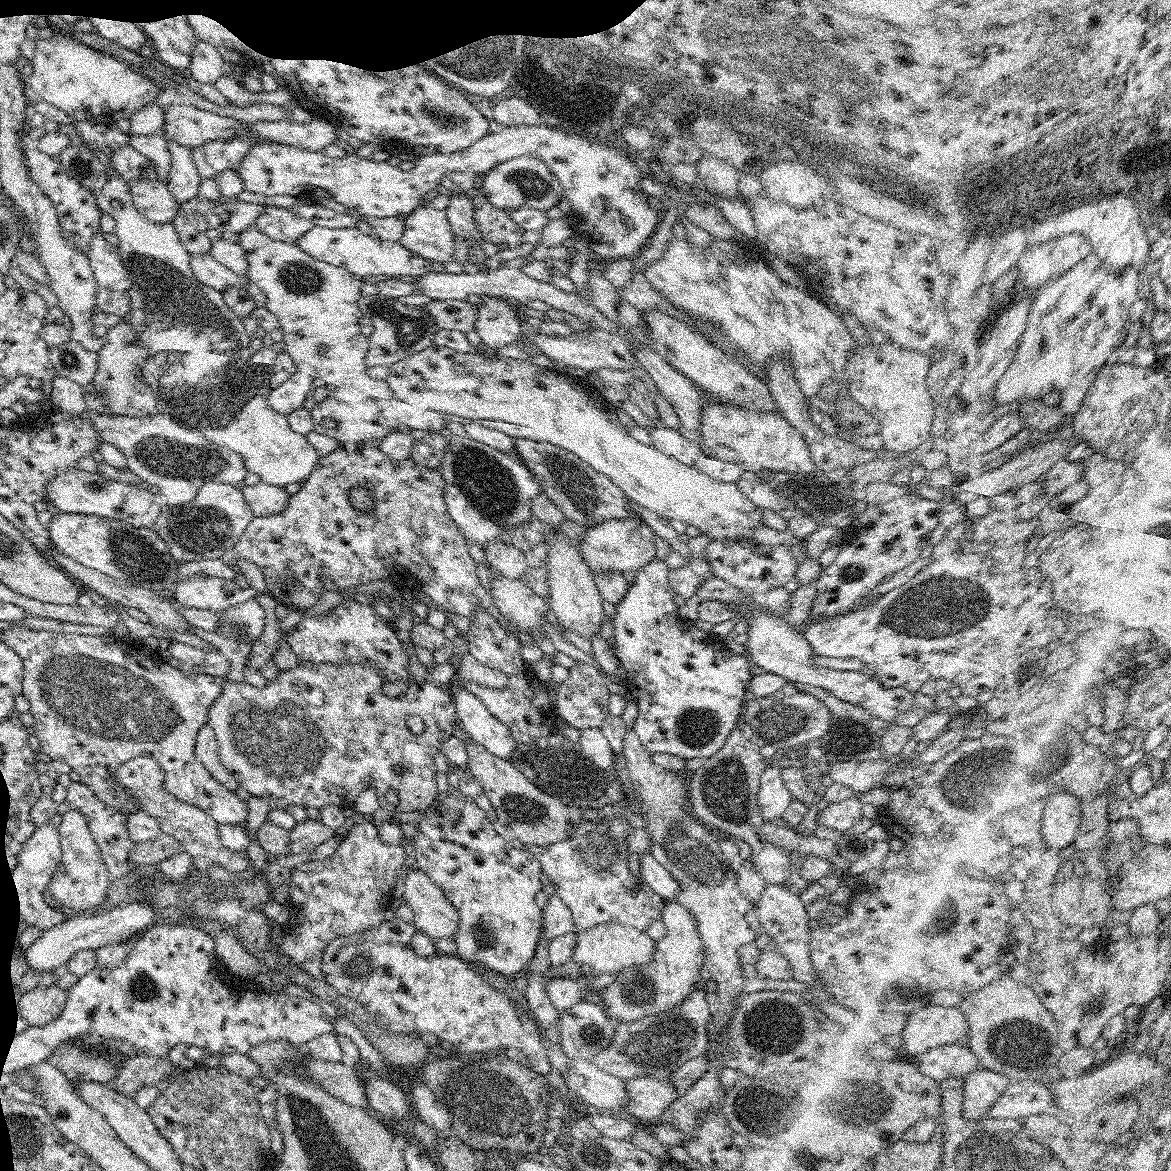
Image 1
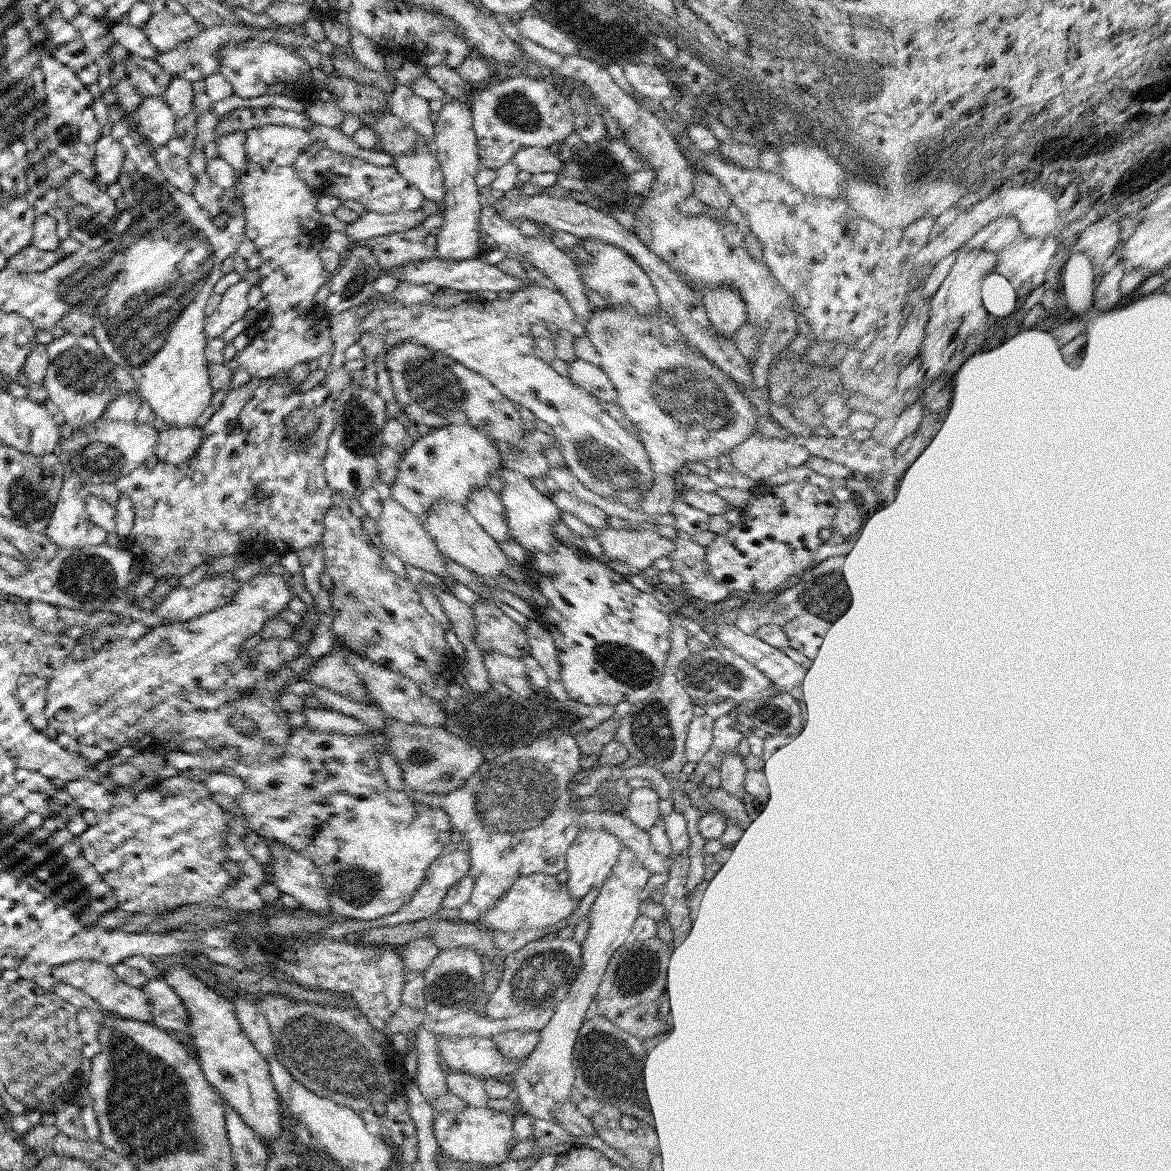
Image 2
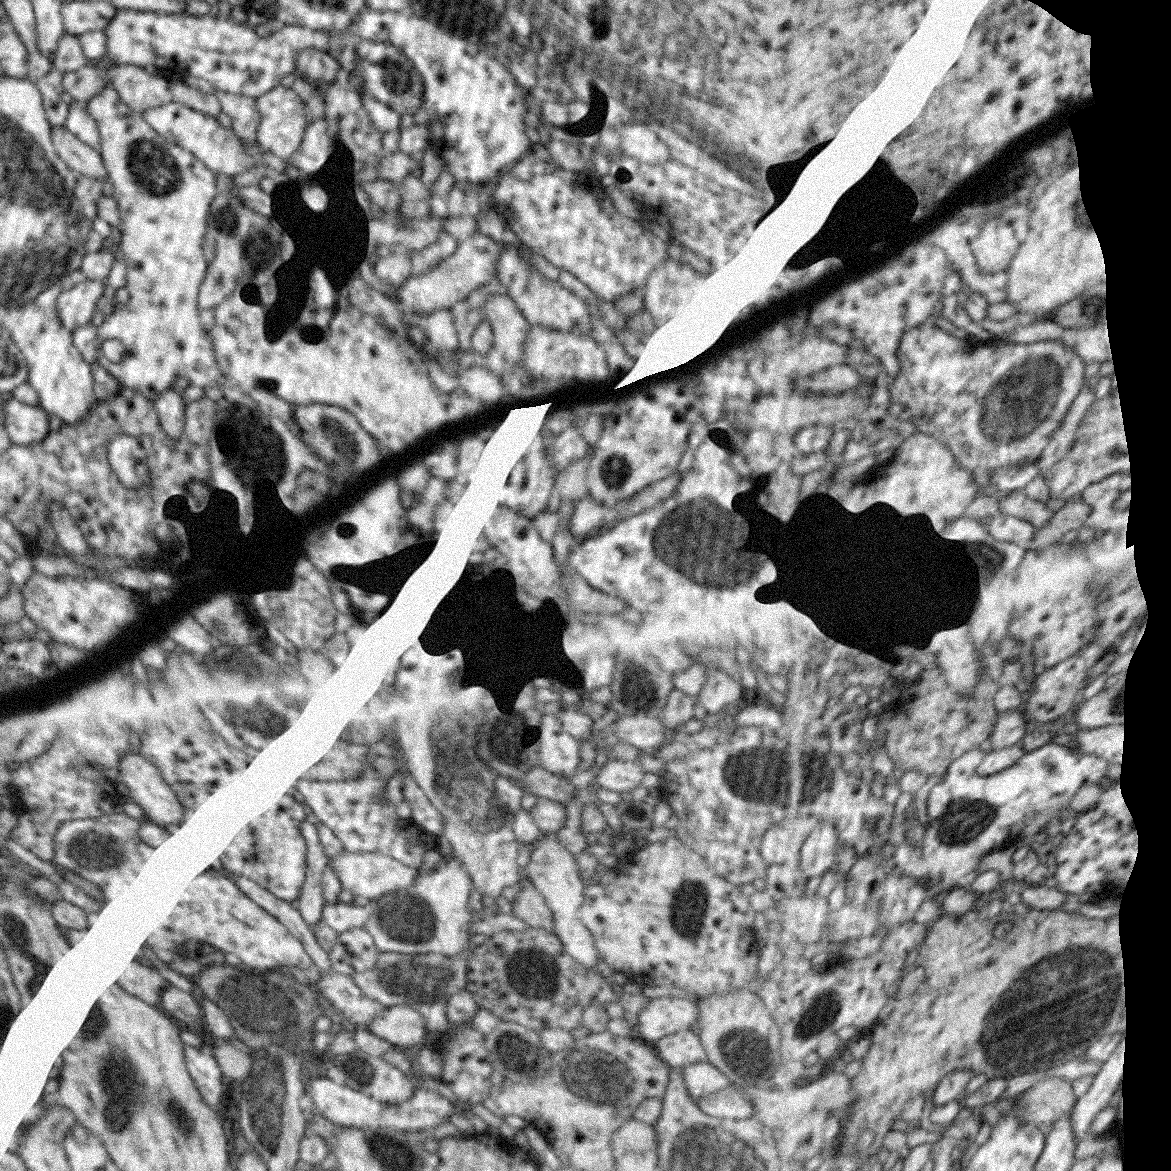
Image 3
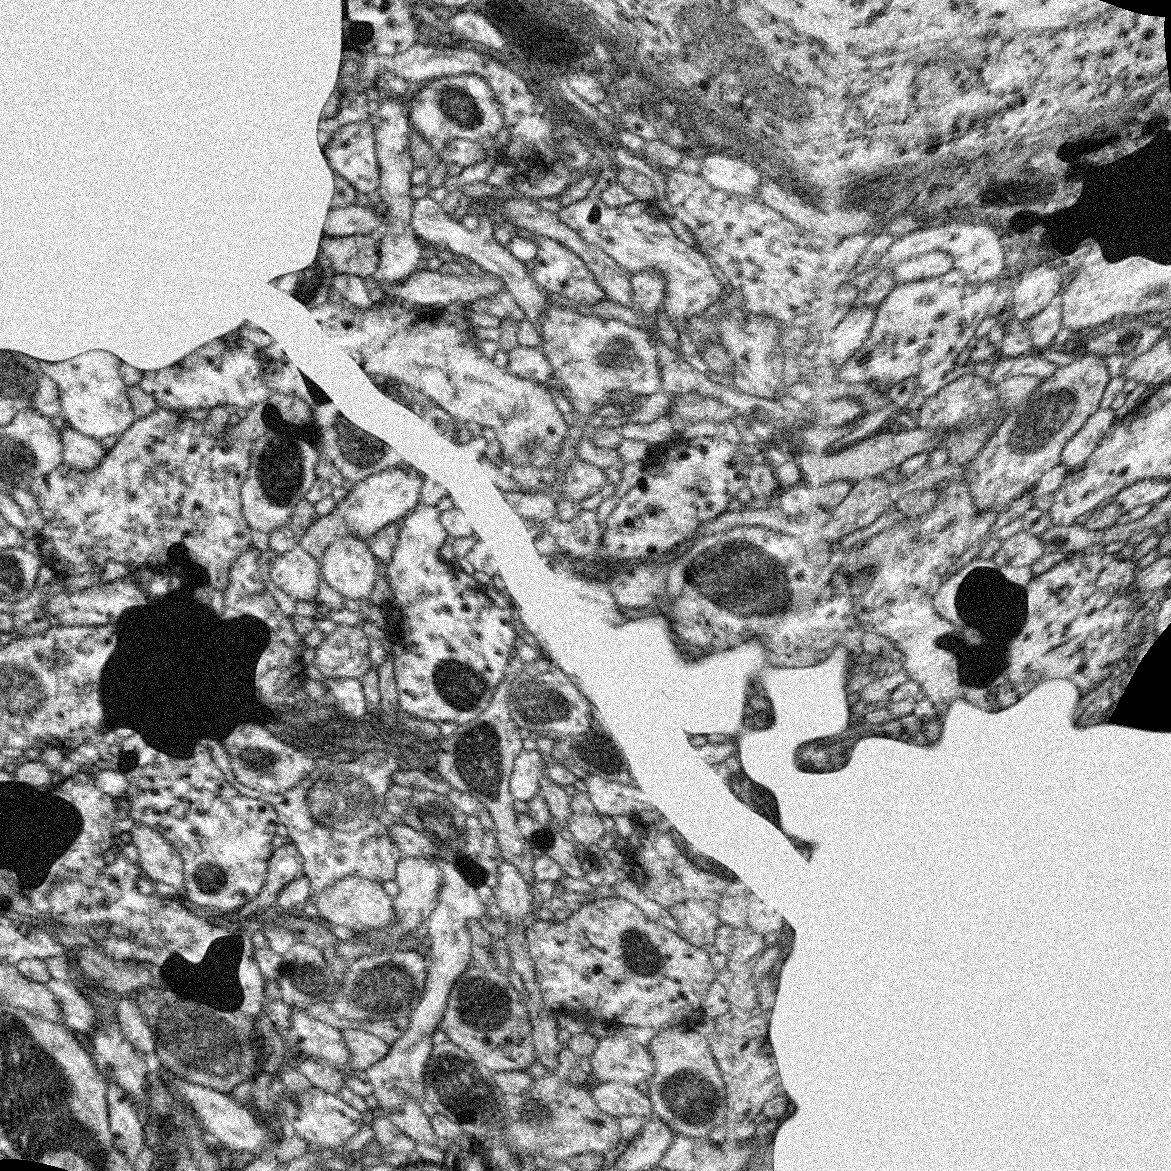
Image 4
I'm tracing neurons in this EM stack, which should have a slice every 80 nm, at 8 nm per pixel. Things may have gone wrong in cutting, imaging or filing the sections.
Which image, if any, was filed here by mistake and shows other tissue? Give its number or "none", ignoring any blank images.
none

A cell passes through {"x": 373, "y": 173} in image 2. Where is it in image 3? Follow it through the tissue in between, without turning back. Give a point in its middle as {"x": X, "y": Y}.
{"x": 219, "y": 148}

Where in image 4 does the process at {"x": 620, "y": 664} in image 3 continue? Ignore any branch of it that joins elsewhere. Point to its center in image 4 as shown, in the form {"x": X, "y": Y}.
{"x": 606, "y": 752}

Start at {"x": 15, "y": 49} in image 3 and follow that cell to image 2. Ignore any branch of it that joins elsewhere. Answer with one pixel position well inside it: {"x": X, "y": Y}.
{"x": 157, "y": 122}

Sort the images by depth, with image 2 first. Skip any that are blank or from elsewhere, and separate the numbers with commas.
2, 4, 1, 3

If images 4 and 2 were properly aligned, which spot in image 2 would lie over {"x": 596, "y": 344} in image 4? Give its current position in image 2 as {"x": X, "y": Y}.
{"x": 665, "y": 380}

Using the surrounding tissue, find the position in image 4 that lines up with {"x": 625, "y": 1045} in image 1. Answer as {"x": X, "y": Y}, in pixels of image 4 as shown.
{"x": 338, "y": 994}

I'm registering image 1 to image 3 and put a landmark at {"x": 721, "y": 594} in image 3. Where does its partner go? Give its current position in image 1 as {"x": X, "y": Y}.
{"x": 945, "y": 641}

